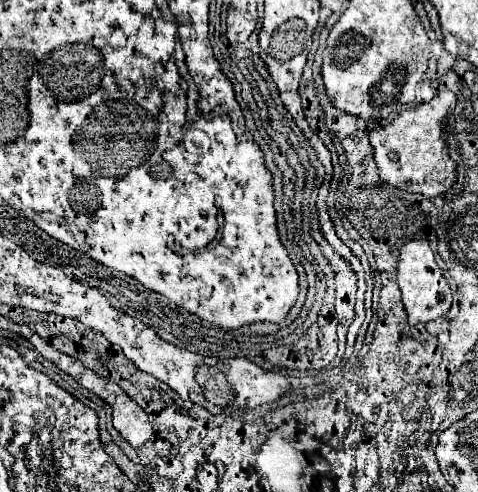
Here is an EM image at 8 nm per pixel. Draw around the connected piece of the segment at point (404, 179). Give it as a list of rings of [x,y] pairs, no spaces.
[[[444,91],[428,103],[404,109],[388,125],[370,131],[370,143],[374,145],[374,161],[378,165],[380,179],[408,193],[420,193],[426,199],[444,195],[456,183],[458,167],[448,153],[444,125],[444,119],[454,107],[456,95],[452,91]]]

